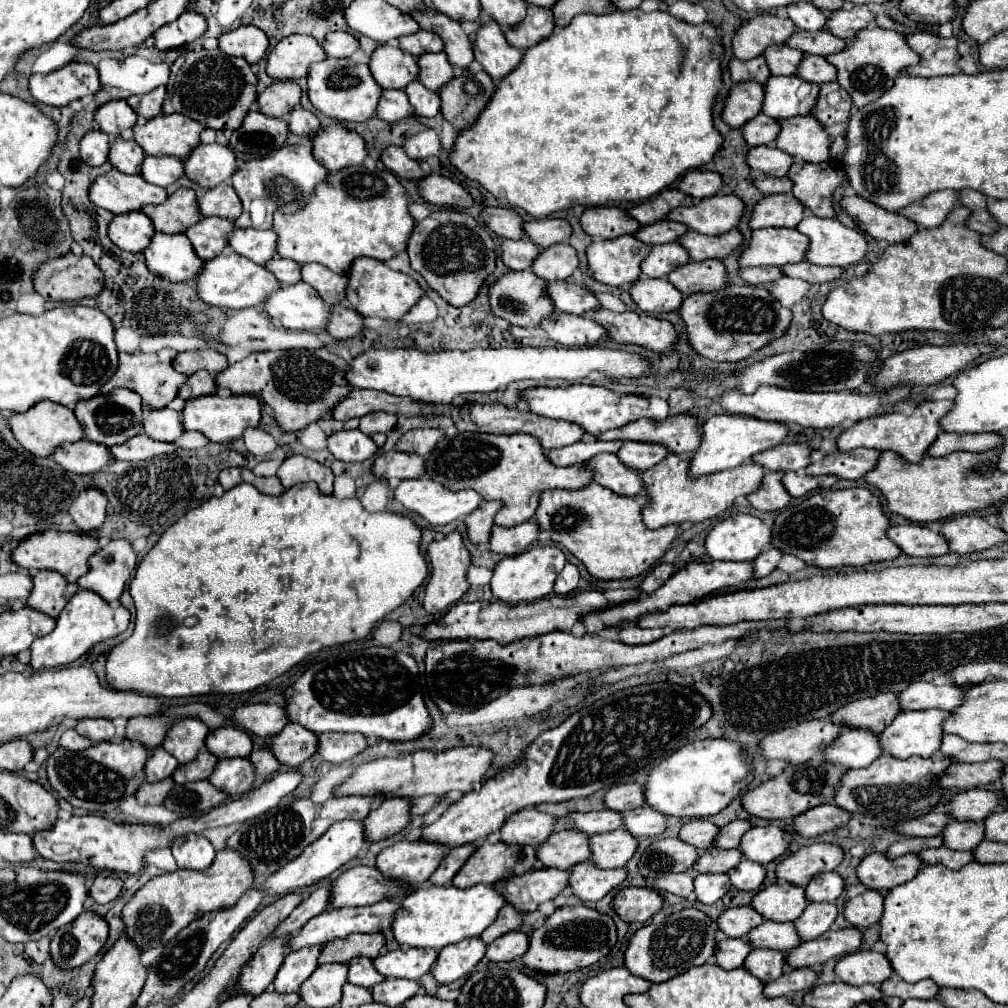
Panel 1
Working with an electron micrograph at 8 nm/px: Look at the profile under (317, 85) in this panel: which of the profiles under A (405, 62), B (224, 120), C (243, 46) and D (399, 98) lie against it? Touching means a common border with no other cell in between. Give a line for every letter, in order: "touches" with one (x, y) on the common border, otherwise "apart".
A: touches (374, 78)
B: apart
C: apart
D: touches (378, 103)

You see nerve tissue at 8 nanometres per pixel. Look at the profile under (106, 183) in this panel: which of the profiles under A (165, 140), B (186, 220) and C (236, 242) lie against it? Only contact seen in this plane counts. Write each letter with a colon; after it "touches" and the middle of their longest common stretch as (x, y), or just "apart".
A: apart
B: touches (155, 203)
C: apart

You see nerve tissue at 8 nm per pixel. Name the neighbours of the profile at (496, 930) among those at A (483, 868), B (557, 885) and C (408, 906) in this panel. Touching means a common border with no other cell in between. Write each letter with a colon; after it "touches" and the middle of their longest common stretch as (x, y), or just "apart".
A: apart
B: touches (515, 907)
C: touches (494, 920)

